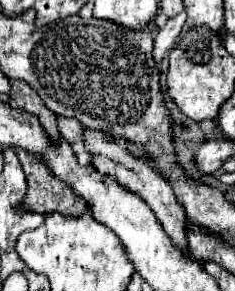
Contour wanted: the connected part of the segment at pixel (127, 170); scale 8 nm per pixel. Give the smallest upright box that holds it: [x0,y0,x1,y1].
[83,130,189,256]

